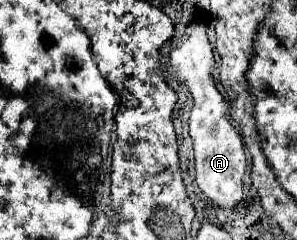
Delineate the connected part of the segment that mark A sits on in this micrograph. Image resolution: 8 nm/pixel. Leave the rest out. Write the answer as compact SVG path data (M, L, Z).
M205 30L189 36L181 42L171 54L171 68L175 76L189 88L193 96L193 110L189 118L189 134L193 138L193 152L195 152L195 182L205 198L209 198L219 208L235 208L237 202L243 198L243 174L247 168L245 146L239 132L229 126L219 126L219 118L223 116L223 96L213 84L211 70L213 70L213 50L207 40Z

